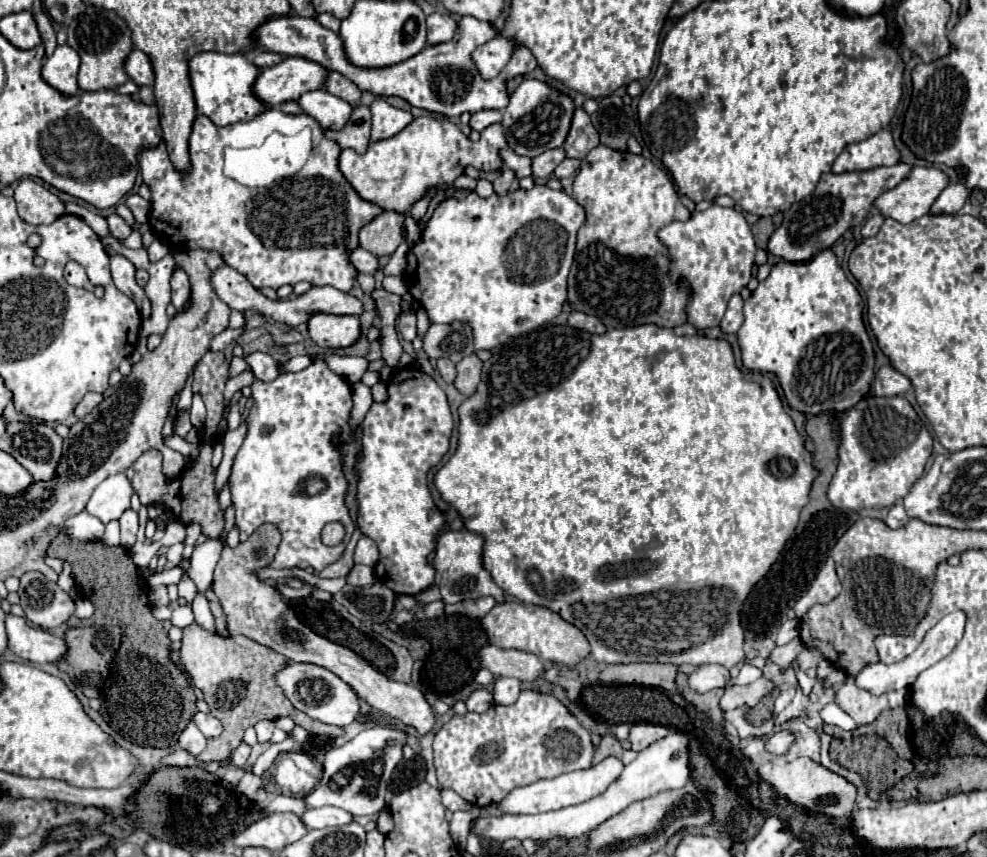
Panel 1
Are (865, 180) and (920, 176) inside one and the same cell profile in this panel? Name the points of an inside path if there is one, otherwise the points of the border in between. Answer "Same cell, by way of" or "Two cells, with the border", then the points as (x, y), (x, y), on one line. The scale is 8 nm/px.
Two cells, with the border (874, 211), (873, 201), (881, 193), (893, 189), (905, 177), (908, 177), (912, 167)

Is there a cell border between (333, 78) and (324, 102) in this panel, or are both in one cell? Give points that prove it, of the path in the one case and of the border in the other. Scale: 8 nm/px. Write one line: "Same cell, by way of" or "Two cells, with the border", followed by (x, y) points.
Two cells, with the border (323, 88), (325, 91), (344, 99), (347, 103), (354, 106)

